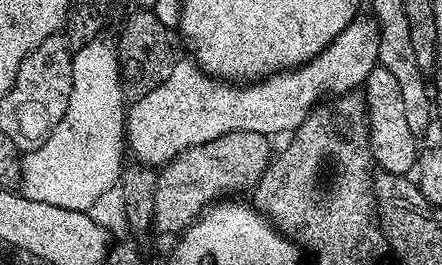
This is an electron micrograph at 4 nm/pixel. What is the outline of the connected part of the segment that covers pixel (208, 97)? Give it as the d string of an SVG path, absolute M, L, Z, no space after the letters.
M357 17L330 41L330 45L322 54L316 55L309 63L286 71L277 71L259 81L248 81L241 85L236 81L225 81L208 75L191 58L177 58L174 69L154 93L146 93L146 97L135 100L126 111L126 147L131 158L138 163L148 164L159 169L169 163L178 153L190 149L194 145L202 145L206 141L214 141L226 133L249 131L262 133L269 137L280 135L283 131L295 132L306 121L306 117L316 108L317 103L327 100L333 95L344 95L347 91L363 88L366 77L379 64L378 41L380 30L375 19Z

